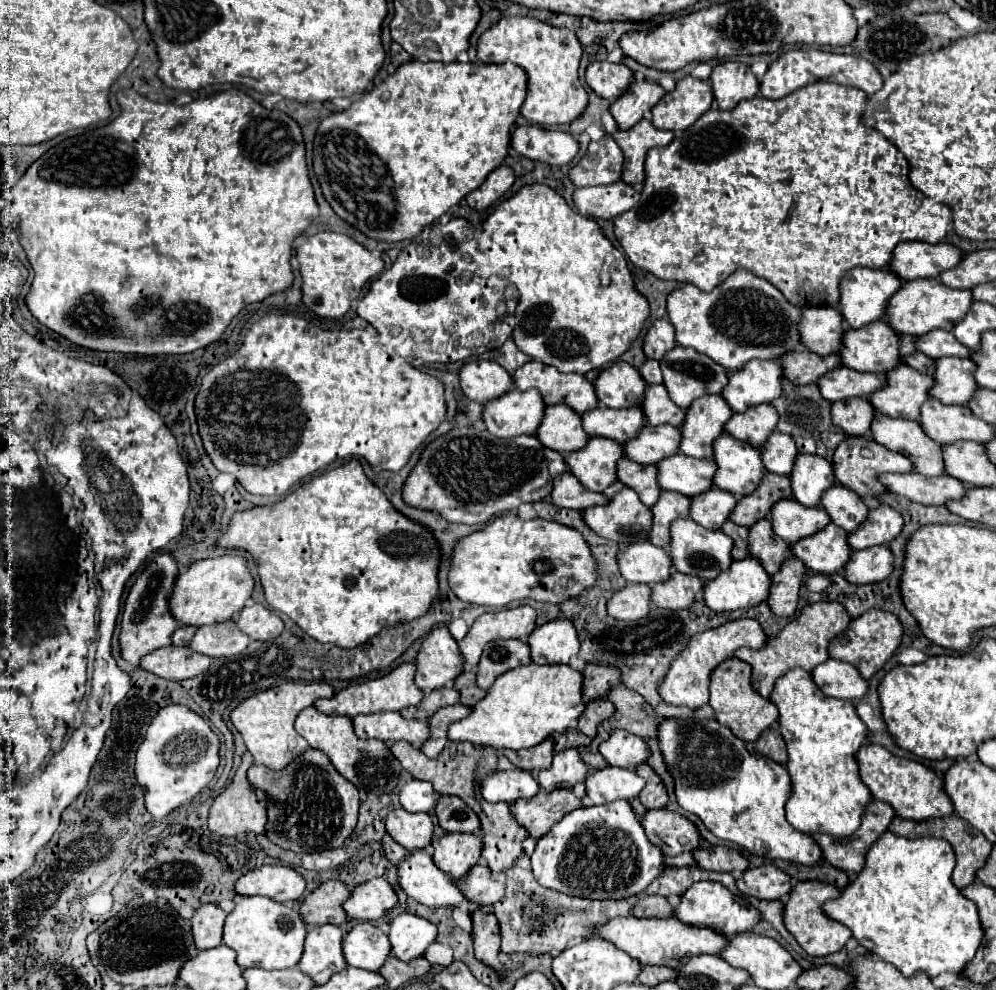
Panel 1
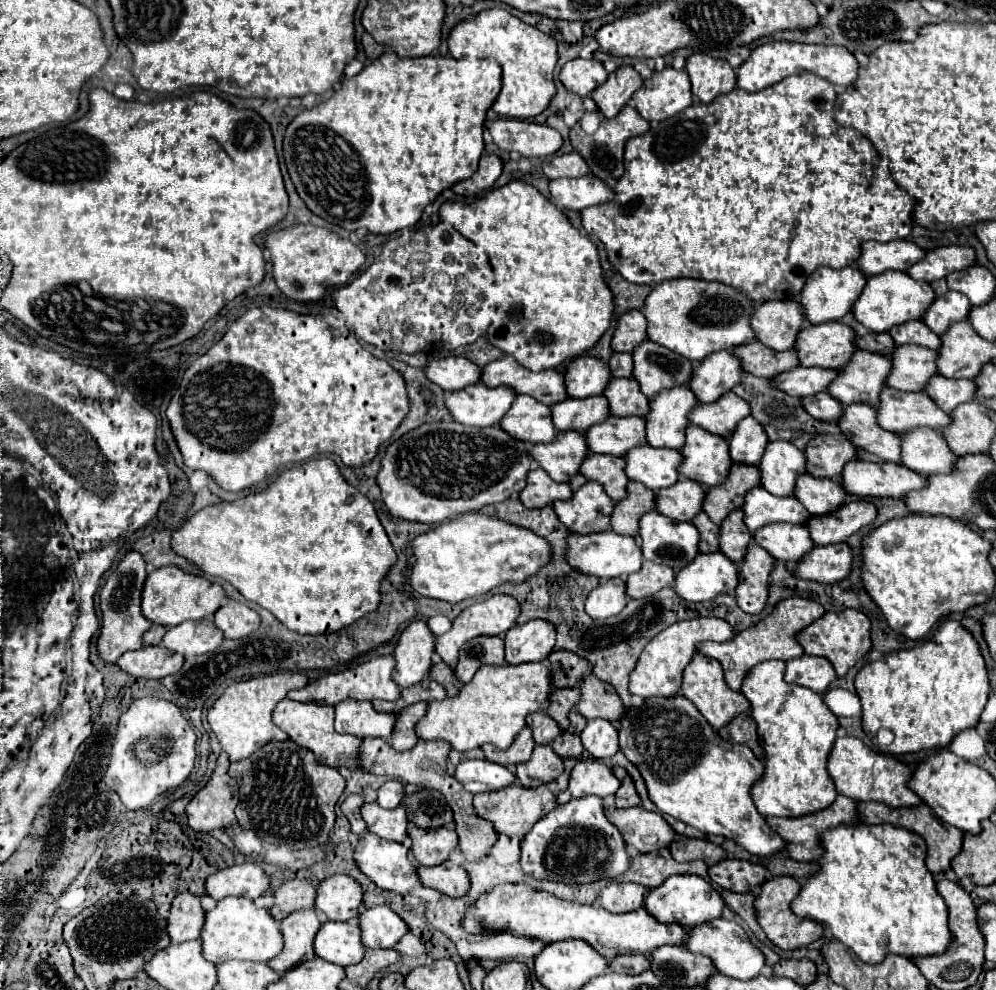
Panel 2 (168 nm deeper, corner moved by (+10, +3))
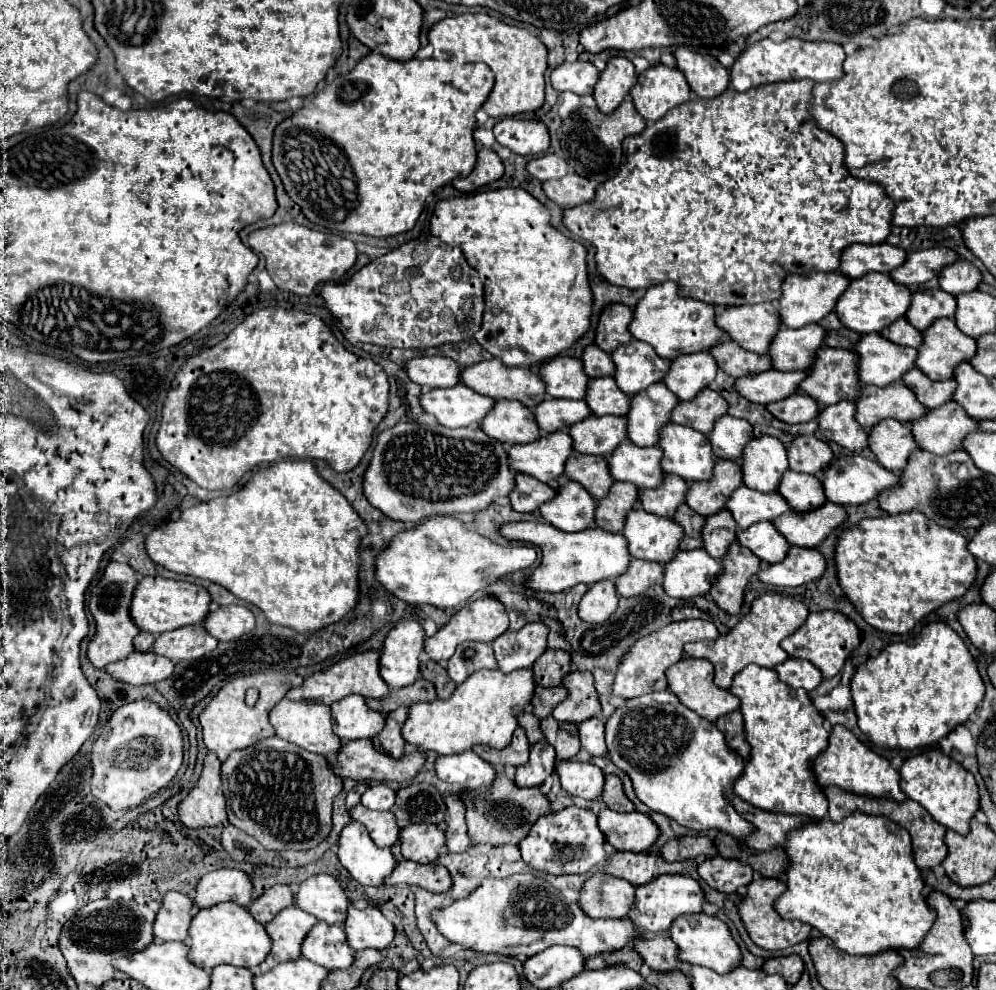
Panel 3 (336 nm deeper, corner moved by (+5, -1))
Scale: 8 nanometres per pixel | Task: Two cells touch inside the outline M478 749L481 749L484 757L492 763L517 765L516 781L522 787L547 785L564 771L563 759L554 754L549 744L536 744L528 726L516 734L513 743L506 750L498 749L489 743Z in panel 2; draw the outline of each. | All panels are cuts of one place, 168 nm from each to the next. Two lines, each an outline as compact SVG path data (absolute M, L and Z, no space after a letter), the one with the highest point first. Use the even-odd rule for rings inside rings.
M523 727L523 729L516 734L514 741L510 744L506 750L498 749L495 745L485 743L478 749L483 751L484 757L492 763L498 763L498 765L514 765L525 763L530 760L532 756L532 750L536 743L532 737L532 731L530 727Z
M536 744L530 760L518 764L515 773L516 781L527 788L547 785L562 775L564 771L562 761L559 755L554 754L549 744Z

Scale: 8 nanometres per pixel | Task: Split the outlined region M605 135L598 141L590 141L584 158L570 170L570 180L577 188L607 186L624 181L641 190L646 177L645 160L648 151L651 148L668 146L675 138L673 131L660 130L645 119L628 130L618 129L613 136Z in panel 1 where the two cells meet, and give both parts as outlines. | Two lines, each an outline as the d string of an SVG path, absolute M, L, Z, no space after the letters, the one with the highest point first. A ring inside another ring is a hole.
M642 119L628 130L618 129L614 140L624 153L621 181L641 190L645 182L645 160L651 148L665 147L672 143L673 131L660 130L651 121Z
M610 134L598 141L590 141L588 151L570 170L570 180L577 188L607 186L620 182L624 153Z

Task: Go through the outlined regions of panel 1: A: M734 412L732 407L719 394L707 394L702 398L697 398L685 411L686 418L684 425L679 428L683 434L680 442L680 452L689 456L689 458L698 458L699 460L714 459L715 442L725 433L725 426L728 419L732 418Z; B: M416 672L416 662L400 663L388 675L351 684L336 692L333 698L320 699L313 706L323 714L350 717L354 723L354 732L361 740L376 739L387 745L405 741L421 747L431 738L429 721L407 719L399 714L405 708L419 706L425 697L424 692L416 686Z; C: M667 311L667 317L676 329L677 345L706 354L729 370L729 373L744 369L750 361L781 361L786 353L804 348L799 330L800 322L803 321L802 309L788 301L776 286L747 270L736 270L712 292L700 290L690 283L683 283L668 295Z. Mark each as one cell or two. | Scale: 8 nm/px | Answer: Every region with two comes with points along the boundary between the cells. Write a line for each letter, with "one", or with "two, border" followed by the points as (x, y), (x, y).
A: one
B: two, border (398, 713), (396, 711), (365, 713), (351, 718)
C: one

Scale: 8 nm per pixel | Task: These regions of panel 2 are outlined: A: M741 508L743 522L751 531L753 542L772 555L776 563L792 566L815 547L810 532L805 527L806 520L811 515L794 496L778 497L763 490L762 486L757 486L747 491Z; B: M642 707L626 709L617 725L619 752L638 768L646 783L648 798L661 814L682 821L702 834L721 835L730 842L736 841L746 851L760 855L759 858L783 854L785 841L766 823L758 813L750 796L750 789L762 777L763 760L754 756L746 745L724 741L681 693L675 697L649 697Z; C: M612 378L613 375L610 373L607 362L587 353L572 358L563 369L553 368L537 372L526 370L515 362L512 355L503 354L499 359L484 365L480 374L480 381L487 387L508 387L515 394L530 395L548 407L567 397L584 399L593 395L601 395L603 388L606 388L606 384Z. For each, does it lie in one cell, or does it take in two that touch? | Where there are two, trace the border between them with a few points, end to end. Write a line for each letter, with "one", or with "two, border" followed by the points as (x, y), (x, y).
A: two, border (804, 525), (784, 521), (769, 522), (759, 526), (751, 533)
B: one
C: two, border (562, 369), (562, 381), (567, 396)

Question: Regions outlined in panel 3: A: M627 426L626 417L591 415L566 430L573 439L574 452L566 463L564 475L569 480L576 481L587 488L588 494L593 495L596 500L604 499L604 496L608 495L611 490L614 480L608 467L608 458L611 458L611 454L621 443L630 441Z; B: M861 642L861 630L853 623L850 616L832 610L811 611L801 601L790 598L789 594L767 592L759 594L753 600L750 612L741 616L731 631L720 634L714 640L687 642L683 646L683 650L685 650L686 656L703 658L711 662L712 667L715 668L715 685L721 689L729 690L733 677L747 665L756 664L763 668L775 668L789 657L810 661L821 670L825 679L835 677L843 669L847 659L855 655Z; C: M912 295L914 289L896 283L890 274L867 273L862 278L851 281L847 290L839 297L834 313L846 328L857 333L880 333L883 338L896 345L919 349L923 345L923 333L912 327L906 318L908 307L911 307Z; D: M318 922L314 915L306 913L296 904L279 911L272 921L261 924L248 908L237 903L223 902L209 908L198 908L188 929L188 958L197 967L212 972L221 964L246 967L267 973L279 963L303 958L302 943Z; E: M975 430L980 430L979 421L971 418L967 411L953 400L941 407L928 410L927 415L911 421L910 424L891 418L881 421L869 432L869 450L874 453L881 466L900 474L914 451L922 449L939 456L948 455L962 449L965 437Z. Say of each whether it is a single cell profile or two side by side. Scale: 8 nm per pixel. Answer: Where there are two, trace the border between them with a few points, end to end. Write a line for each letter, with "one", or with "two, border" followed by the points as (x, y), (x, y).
A: two, border (574, 452), (594, 454), (607, 458)
B: two, border (811, 611), (806, 616), (806, 621), (780, 643), (781, 648), (789, 656)
C: two, border (905, 318), (897, 318), (879, 332)
D: two, border (265, 924), (264, 929), (270, 936), (271, 948), (256, 970)
E: two, border (910, 424), (909, 428), (914, 436), (914, 440), (921, 448)

